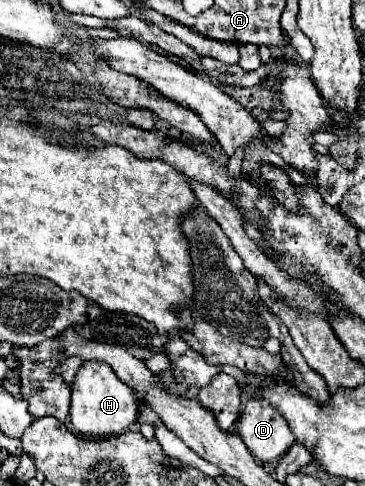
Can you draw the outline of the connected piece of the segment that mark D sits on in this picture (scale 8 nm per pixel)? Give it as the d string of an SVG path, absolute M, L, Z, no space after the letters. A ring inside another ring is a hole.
M258 399L246 403L246 409L234 425L234 433L242 437L250 453L260 461L274 461L294 445L294 435L286 419L276 409L262 407Z

